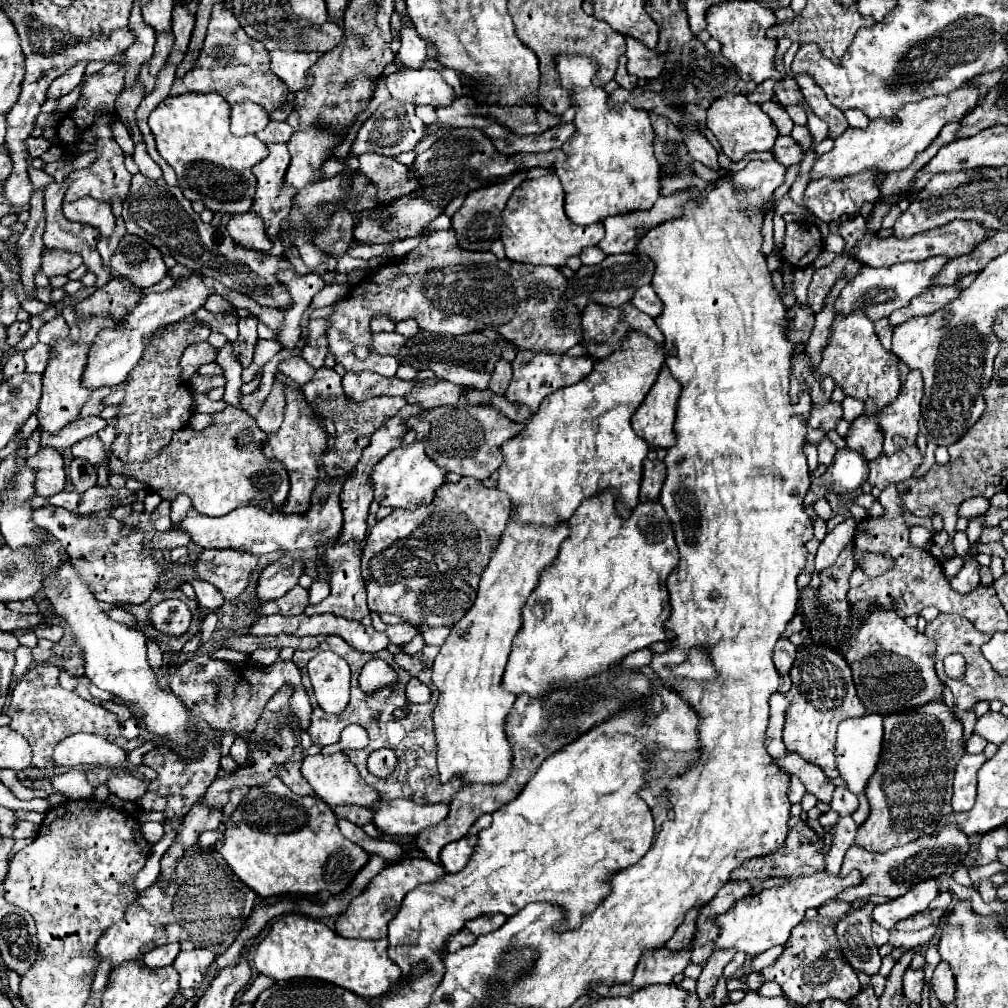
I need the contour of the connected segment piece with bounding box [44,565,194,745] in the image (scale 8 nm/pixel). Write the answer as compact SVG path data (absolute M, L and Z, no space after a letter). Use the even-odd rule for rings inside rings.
M64 565L60 571L48 575L44 581L44 591L50 603L56 609L56 615L62 617L72 633L76 635L76 643L84 649L86 659L86 677L100 689L114 693L124 703L136 707L142 713L142 721L148 731L152 731L160 739L168 739L170 745L188 745L192 743L192 735L186 731L192 725L190 711L176 699L172 693L164 693L158 687L156 675L146 661L146 637L140 631L134 631L122 623L112 621L100 607L92 591L80 581L76 569L72 565Z

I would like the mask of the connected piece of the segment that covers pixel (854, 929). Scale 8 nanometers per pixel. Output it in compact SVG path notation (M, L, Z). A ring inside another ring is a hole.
M864 903L856 909L852 909L840 923L836 925L836 935L840 941L840 947L844 951L846 961L866 975L876 975L880 971L880 955L878 947L872 941L870 935L870 913L874 905Z

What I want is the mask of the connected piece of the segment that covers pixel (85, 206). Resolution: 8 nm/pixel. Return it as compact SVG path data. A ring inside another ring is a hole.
M84 197L84 199L72 201L72 203L64 203L62 211L64 211L64 217L70 221L88 223L88 225L100 229L102 237L110 237L114 231L114 215L112 215L112 209L108 203L96 201L92 197Z

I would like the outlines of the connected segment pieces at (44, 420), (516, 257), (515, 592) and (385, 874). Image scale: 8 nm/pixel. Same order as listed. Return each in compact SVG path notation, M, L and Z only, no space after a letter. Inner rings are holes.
M110 313L106 315L88 315L88 317L80 317L78 319L78 329L80 329L80 337L78 341L70 341L70 337L66 339L56 339L50 343L50 349L52 349L52 357L48 361L48 367L42 375L42 381L44 381L44 387L42 387L42 399L40 399L40 409L36 413L38 421L40 421L40 429L42 431L48 431L48 433L58 433L62 427L66 427L68 423L72 423L82 405L88 401L90 397L90 391L88 389L82 389L80 387L80 375L82 375L82 369L84 369L84 363L88 359L88 351L96 339L96 335L102 331L102 329L108 329L108 327L114 327L116 321L112 319Z
M548 173L538 179L524 181L508 199L502 211L500 239L506 247L506 257L518 263L530 265L566 265L568 257L580 255L586 247L596 247L604 237L602 223L580 227L568 221L564 213L565 193L560 179L554 173Z
M512 511L508 525L498 541L498 547L492 551L492 559L482 571L478 597L474 607L452 627L446 643L440 647L440 653L432 665L432 683L438 689L438 703L432 713L434 735L438 743L438 773L440 781L446 783L454 775L460 775L464 783L502 783L510 775L512 749L504 735L504 719L508 717L516 695L502 689L502 675L510 655L512 639L520 629L522 607L528 601L528 595L540 579L540 571L556 559L560 543L570 535L568 523L556 523L556 527L538 525L538 523L520 523Z
M406 859L400 863L390 863L388 867L384 867L384 871L380 871L380 875L376 875L368 883L364 893L360 893L356 899L352 899L350 905L346 907L346 911L338 915L336 933L340 937L348 937L348 939L382 939L382 937L386 937L386 923L398 913L400 903L406 897L406 893L422 883L434 883L442 875L444 875L444 867L436 865L428 859Z

